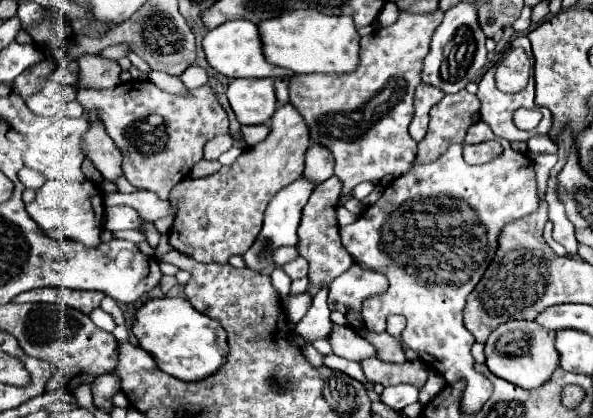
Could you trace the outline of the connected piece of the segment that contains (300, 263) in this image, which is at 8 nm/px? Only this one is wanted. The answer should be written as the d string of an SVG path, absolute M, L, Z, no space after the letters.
M298 256L297 260L293 260L293 262L285 264L285 266L283 266L283 270L285 270L287 274L291 274L291 280L297 280L297 278L307 276L307 262L305 262L301 256Z

